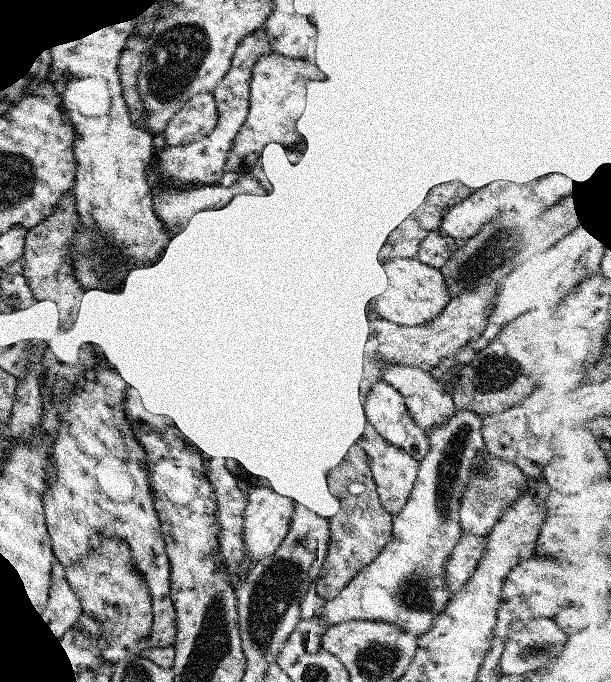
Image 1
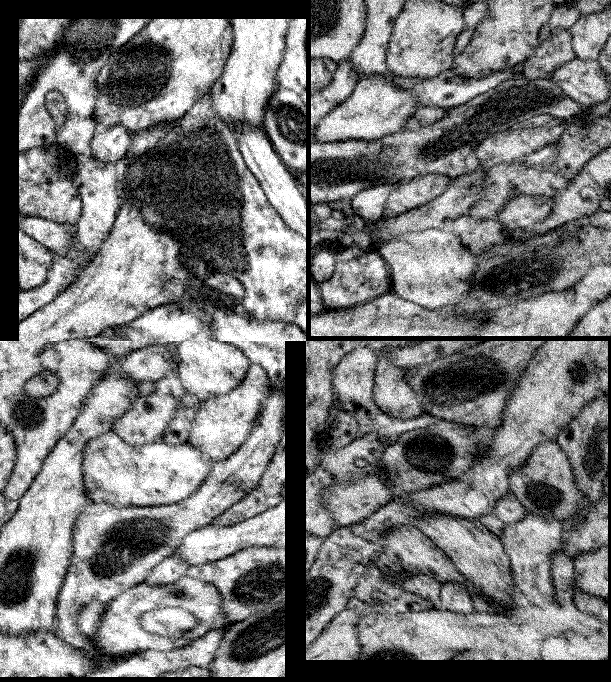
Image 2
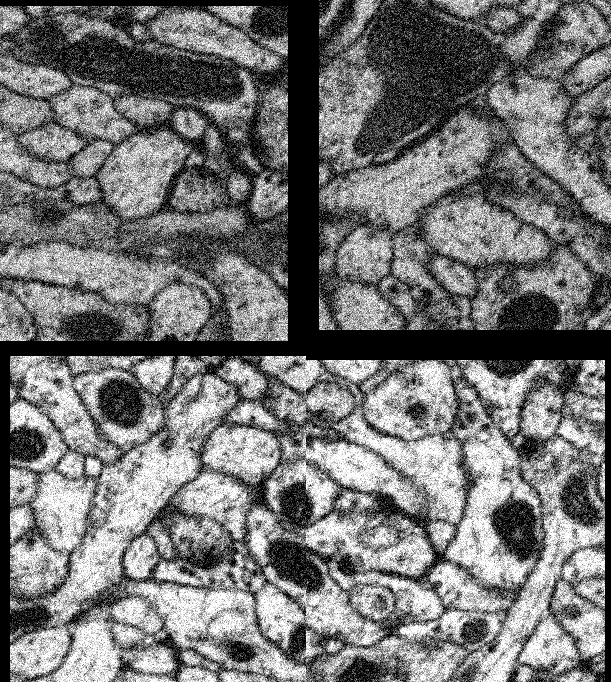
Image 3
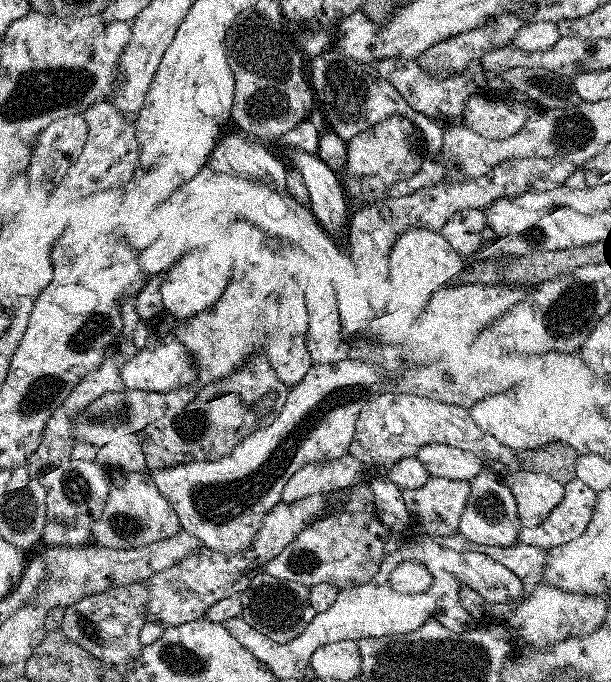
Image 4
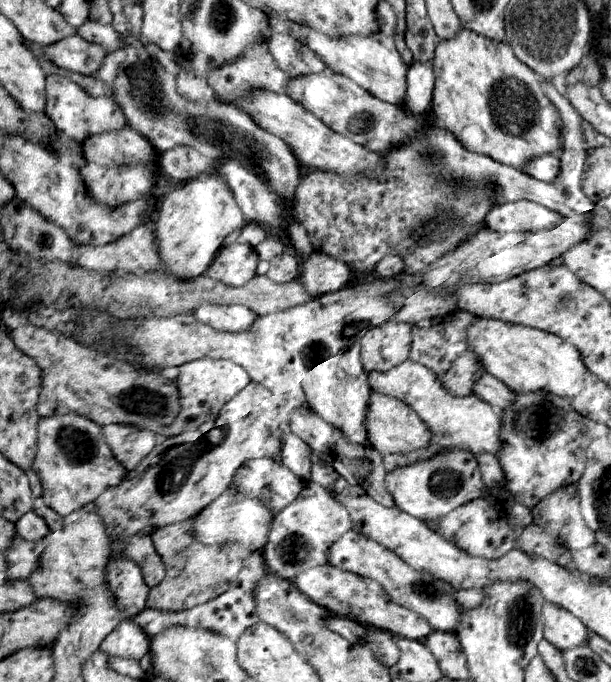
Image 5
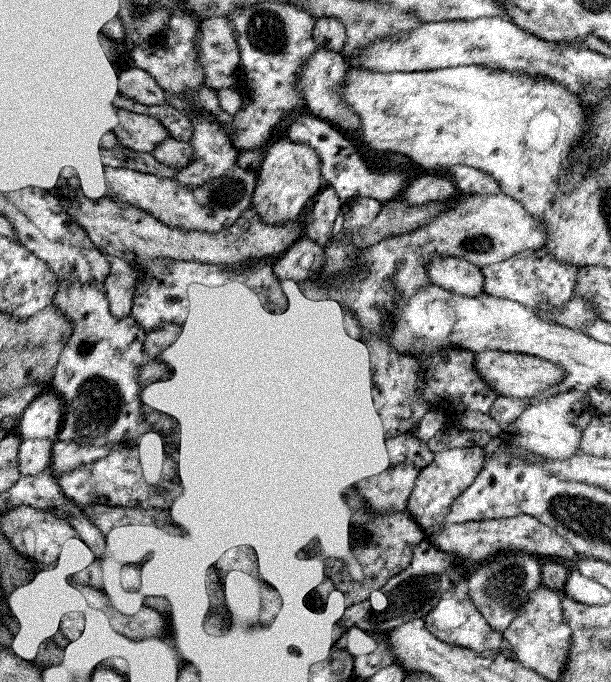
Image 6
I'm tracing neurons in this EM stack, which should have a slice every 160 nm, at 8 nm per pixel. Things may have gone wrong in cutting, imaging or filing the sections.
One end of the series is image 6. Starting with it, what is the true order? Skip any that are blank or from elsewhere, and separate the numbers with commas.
6, 5, 3, 2, 1, 4

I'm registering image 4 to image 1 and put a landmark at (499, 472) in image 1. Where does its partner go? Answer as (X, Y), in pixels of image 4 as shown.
(349, 444)

